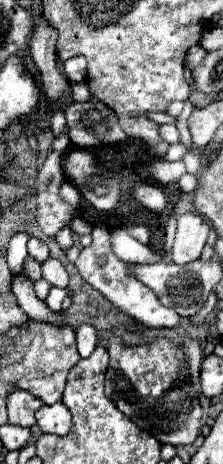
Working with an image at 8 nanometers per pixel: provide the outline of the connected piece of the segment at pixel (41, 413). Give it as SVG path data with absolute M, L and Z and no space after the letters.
M57 402L53 406L43 404L35 412L35 418L37 418L37 426L41 428L41 432L47 432L47 434L63 436L71 428L71 412L69 408L65 408L63 402Z

